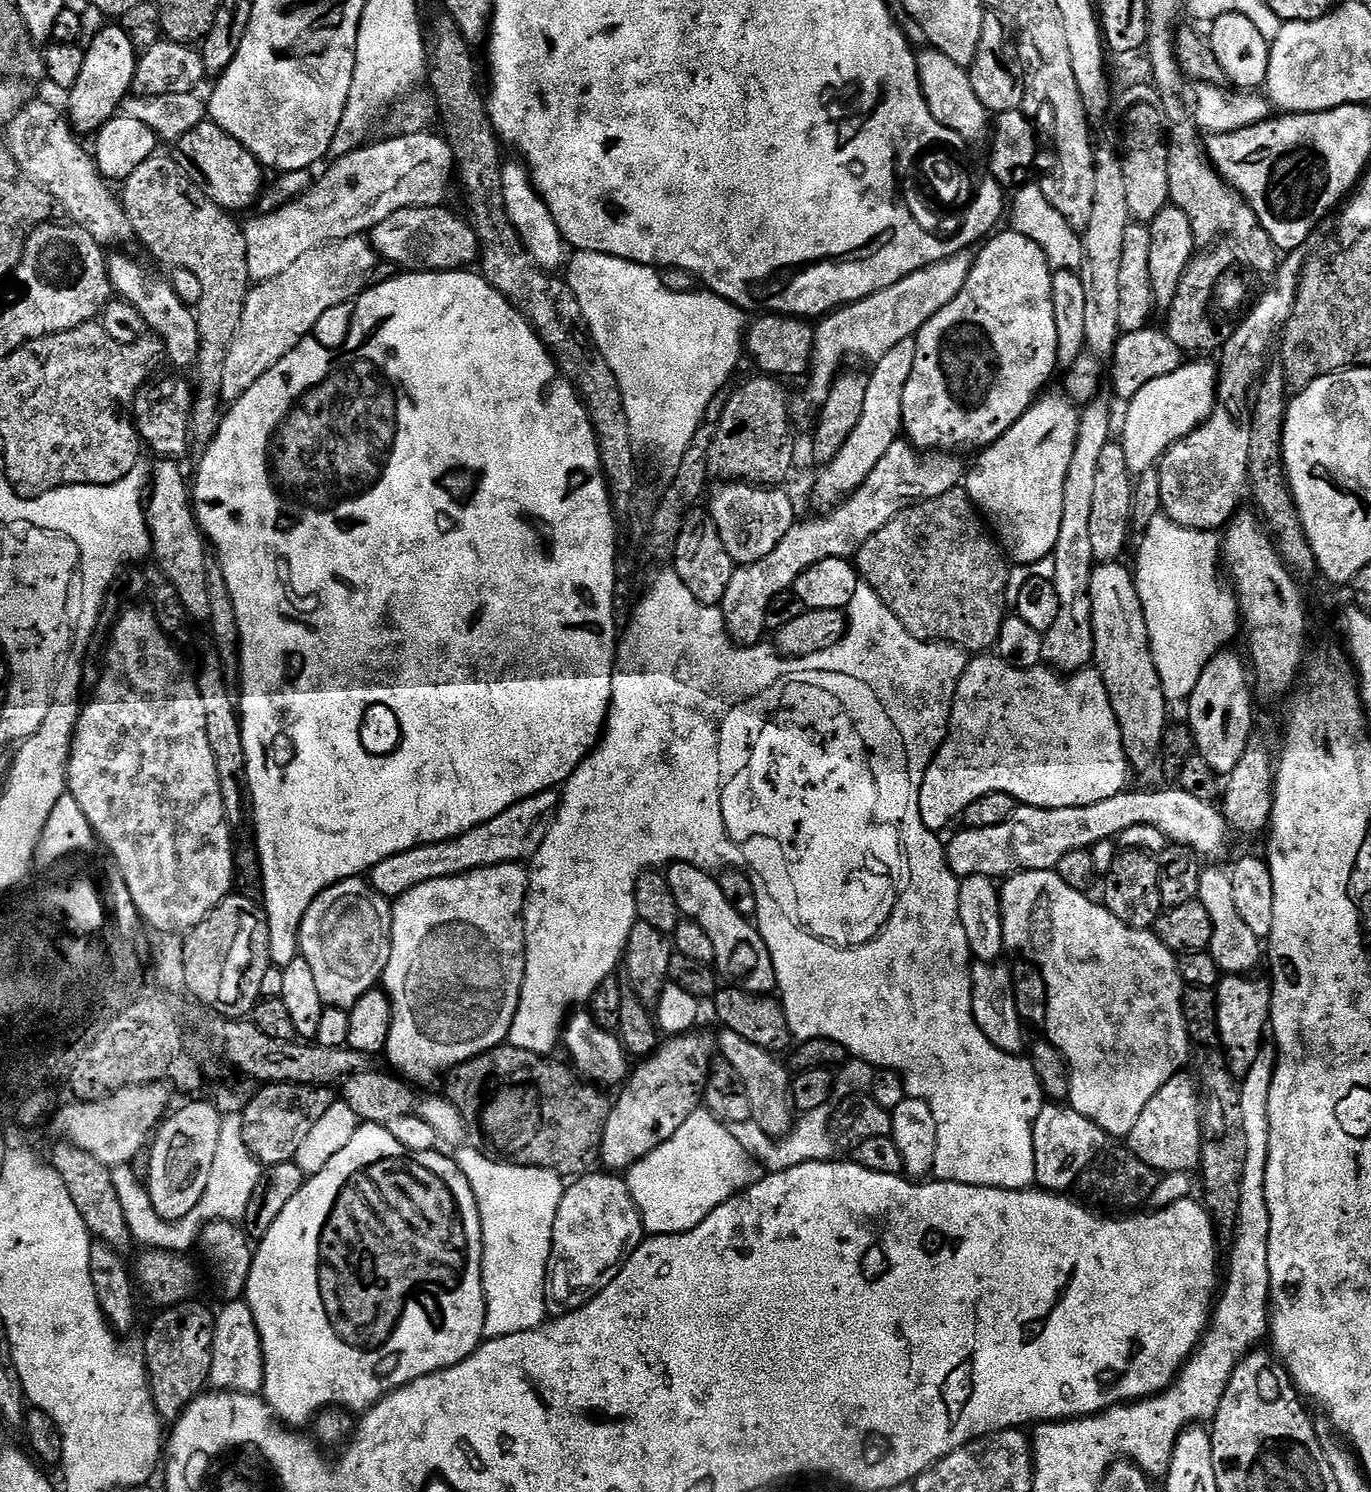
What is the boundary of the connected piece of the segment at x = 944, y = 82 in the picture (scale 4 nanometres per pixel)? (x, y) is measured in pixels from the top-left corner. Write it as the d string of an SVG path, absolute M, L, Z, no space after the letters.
M928 46L925 49L924 53L920 52L916 57L916 69L920 75L926 106L930 106L930 114L934 114L934 118L938 118L938 122L942 122L942 126L946 126L951 135L961 136L969 145L980 144L983 140L985 143L990 136L990 113L982 106L982 102L978 102L978 94L974 94L974 86L970 86L968 69L950 62L950 58L946 58L946 54L942 54L937 48Z

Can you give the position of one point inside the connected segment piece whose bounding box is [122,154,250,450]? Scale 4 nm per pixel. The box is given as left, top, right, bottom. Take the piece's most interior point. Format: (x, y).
(181, 226)

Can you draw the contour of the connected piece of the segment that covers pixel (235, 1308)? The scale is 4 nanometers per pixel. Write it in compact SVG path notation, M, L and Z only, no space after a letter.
M232 1298L227 1303L221 1312L215 1313L212 1361L208 1375L211 1387L221 1392L259 1393L264 1387L264 1355L254 1316L243 1299Z

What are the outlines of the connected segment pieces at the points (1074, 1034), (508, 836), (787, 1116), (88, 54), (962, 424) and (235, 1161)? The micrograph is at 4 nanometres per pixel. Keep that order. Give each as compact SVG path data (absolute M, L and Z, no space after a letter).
M1024 871L1013 873L1007 877L1001 885L1000 906L1003 910L1003 940L1007 951L1019 951L1023 959L1031 963L1044 974L1048 987L1048 1022L1046 1025L1047 1039L1053 1047L1064 1057L1068 1067L1069 1092L1067 1103L1082 1118L1090 1118L1094 1126L1098 1126L1109 1138L1116 1136L1131 1137L1134 1126L1138 1126L1138 1118L1142 1118L1142 1110L1146 1110L1155 1101L1158 1090L1170 1082L1170 1078L1181 1075L1184 1063L1188 1060L1188 1048L1190 1041L1186 1022L1182 1018L1182 998L1186 991L1186 985L1180 978L1180 966L1177 953L1171 952L1160 939L1155 931L1143 928L1131 928L1122 923L1103 903L1094 901L1088 894L1074 890L1062 882L1062 878L1055 872L1050 871Z
M559 791L539 792L510 806L510 810L502 810L498 818L490 818L490 822L474 826L460 836L433 844L423 844L402 854L394 854L372 868L370 886L386 897L395 898L414 890L414 886L422 886L438 878L450 878L458 874L466 874L470 870L489 868L495 864L531 861L538 846L542 846L542 838L546 838L550 830L559 804Z
M727 1030L721 1031L722 1034L718 1036L718 1052L722 1055L723 1063L734 1066L734 1070L738 1073L738 1078L742 1078L742 1086L746 1086L746 1090L750 1094L750 1110L752 1111L752 1121L766 1132L766 1134L775 1138L781 1138L794 1125L794 1109L792 1106L792 1076L789 1069L779 1064L777 1057L773 1053L762 1050L762 1046L754 1046L754 1042L746 1042L746 1038L742 1038L739 1034L734 1034Z
M112 22L109 28L104 28L89 44L84 48L84 61L82 62L82 74L78 74L78 82L67 93L68 108L66 107L66 115L75 131L83 134L95 134L100 128L117 115L120 110L120 103L128 99L132 92L132 79L134 78L134 70L136 69L136 61L138 59L138 50L130 38L126 34L126 30L119 23Z
M1011 230L997 231L991 238L983 241L982 247L984 249L980 253L975 253L972 269L960 293L949 304L942 306L942 310L938 310L938 314L934 314L934 318L930 318L930 322L921 326L915 335L914 371L910 373L910 382L906 382L902 394L902 432L920 450L960 450L956 448L964 448L967 444L993 444L1036 403L1041 393L1047 389L1044 387L1047 386L1048 379L1055 374L1056 368L1058 369L1058 326L1054 326L1052 302L1053 269L1048 266L1046 254L1042 254L1042 250L1034 242L1030 242L1030 238Z
M225 1115L218 1130L218 1150L214 1153L214 1166L210 1170L210 1182L206 1182L206 1190L202 1190L202 1198L190 1214L181 1220L161 1220L152 1211L152 1203L148 1197L148 1189L136 1176L131 1165L115 1165L112 1168L114 1190L118 1194L118 1202L122 1202L122 1214L126 1218L128 1235L134 1241L144 1244L145 1249L158 1252L178 1252L188 1254L197 1247L200 1231L207 1224L217 1224L219 1220L229 1222L243 1221L246 1205L250 1203L250 1194L254 1194L254 1186L258 1186L258 1178L262 1166L250 1154L246 1140L242 1138L243 1119L239 1115Z

